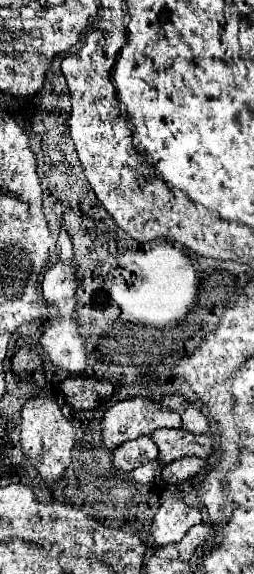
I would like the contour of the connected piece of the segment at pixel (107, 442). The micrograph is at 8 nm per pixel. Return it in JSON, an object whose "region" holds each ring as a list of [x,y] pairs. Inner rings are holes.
{"region":[[[127,399],[115,403],[105,411],[101,419],[101,443],[107,449],[119,447],[123,441],[151,435],[161,427],[181,427],[181,419],[175,411],[169,411],[153,399]]]}

